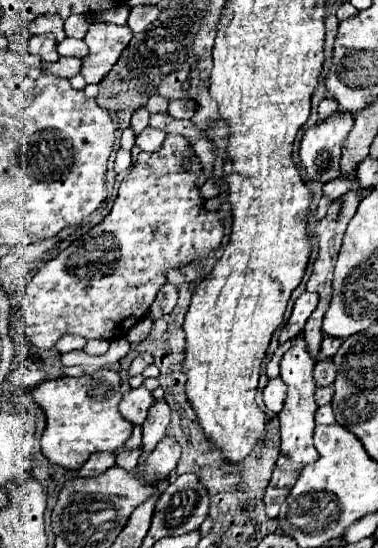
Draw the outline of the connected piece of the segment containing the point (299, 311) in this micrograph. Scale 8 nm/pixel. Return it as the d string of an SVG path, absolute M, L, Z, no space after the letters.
M304 292L296 304L294 304L294 310L292 310L292 316L284 328L284 334L282 334L282 340L286 338L296 338L298 332L304 328L306 320L310 318L310 314L314 312L314 308L318 306L318 296L316 294L310 294L310 292Z

